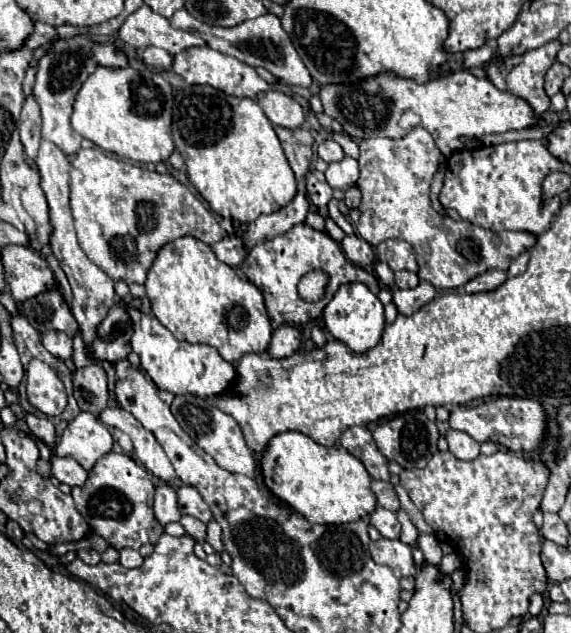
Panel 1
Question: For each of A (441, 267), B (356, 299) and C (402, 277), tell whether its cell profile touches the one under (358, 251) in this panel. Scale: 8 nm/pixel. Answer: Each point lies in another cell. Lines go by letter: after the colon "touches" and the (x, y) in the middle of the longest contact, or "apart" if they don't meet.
A: touches (365, 240)
B: apart
C: apart

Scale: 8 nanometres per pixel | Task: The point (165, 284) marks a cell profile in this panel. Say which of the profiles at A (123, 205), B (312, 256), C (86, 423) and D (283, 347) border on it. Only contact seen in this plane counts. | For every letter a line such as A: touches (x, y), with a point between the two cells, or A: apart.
A: touches (172, 240)
B: touches (261, 294)
C: apart
D: touches (269, 339)

